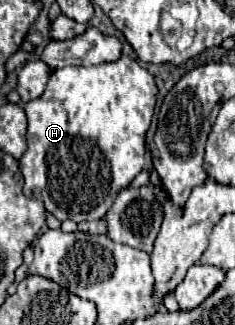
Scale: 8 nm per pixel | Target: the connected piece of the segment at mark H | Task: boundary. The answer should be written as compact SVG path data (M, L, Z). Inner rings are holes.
M121 56L117 62L97 66L69 66L53 70L45 92L25 104L27 114L27 150L19 160L25 178L25 196L41 198L47 212L57 220L99 220L111 208L117 194L127 188L145 166L145 134L153 120L157 102L157 84L137 60Z

